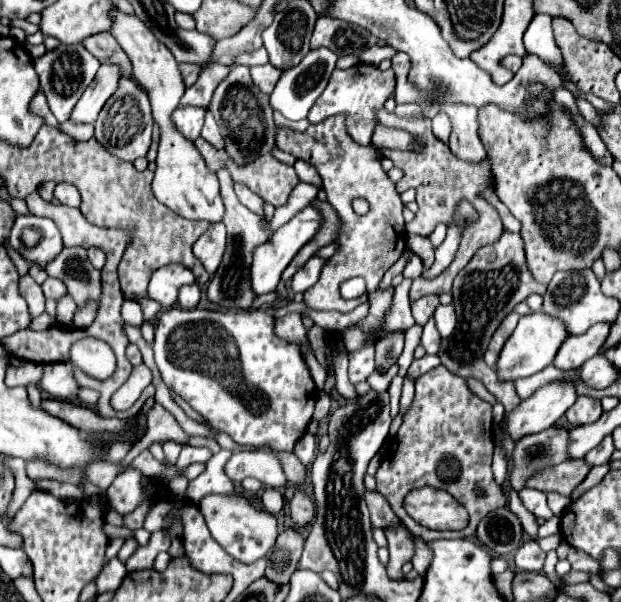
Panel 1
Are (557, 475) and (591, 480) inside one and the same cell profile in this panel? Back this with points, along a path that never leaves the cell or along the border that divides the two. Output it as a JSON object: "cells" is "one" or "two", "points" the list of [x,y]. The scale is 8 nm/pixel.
{"cells":"two","points":[[570,497],[572,495],[572,492],[584,481],[584,478],[586,478],[588,472],[591,469]]}

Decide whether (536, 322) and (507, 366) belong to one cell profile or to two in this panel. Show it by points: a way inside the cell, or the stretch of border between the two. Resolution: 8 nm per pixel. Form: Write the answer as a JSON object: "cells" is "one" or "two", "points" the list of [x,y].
{"cells":"one","points":[[532,341]]}

